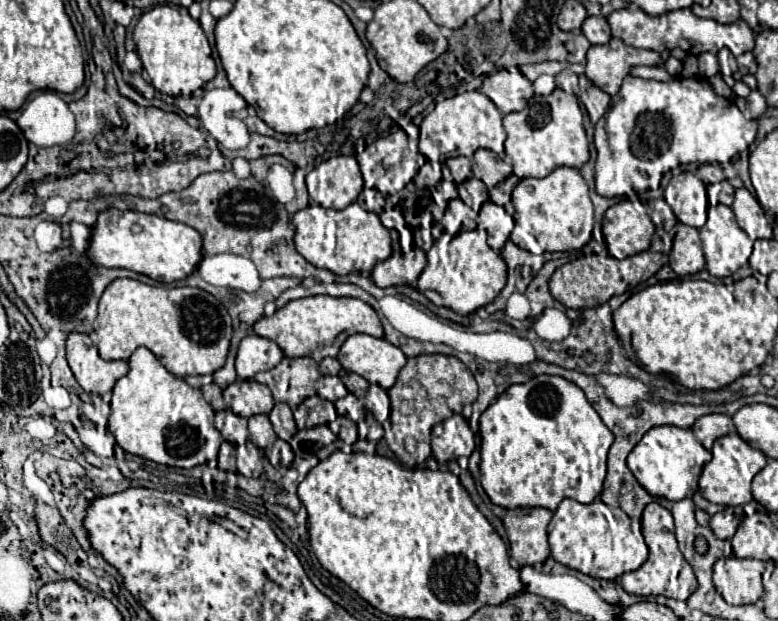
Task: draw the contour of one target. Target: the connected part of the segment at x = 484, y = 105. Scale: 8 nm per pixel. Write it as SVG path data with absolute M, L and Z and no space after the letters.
M478 90L439 102L433 112L423 118L419 131L419 151L430 162L455 156L467 156L471 160L479 148L489 148L503 156L505 130L501 126L501 114L497 114L497 106L493 106L493 102Z

